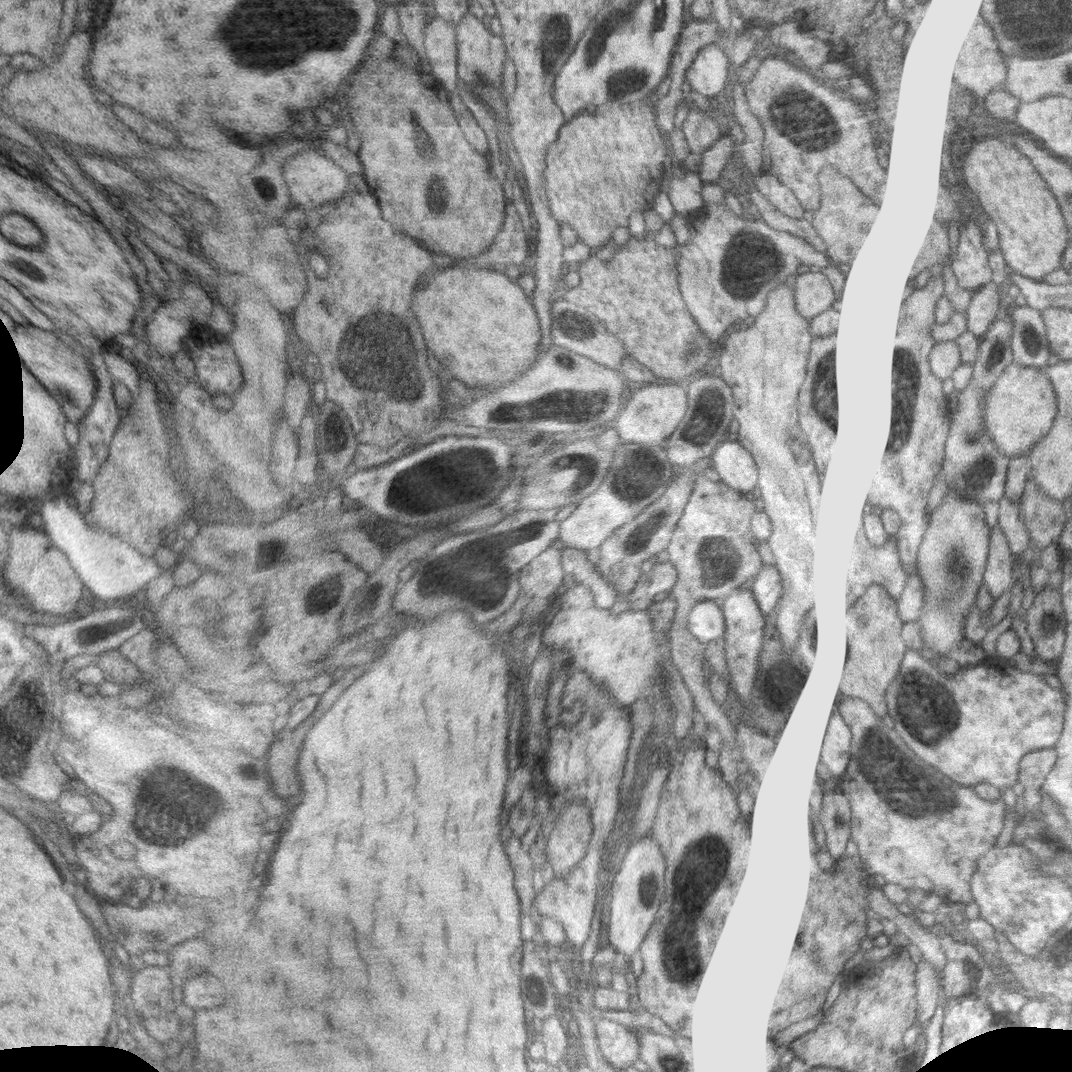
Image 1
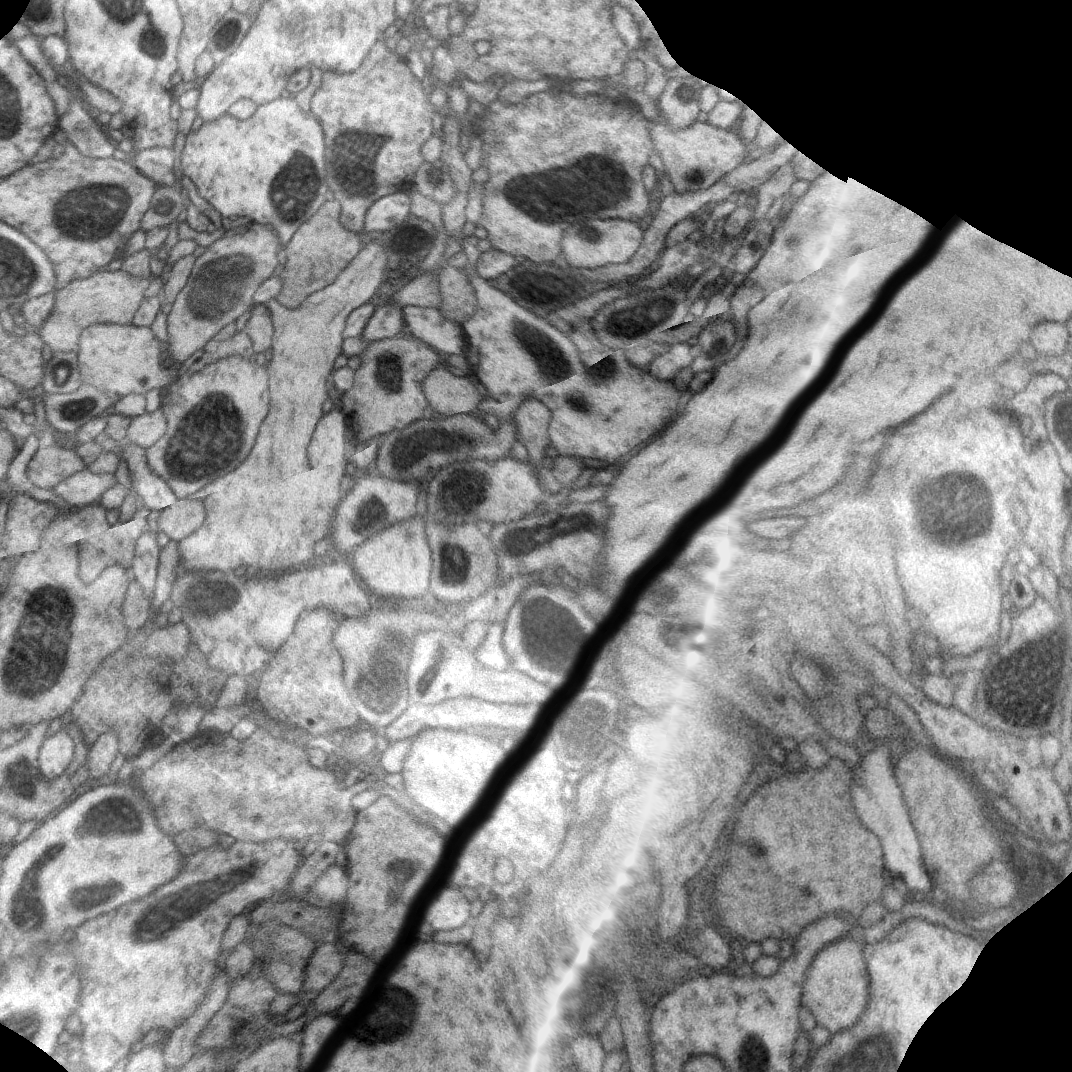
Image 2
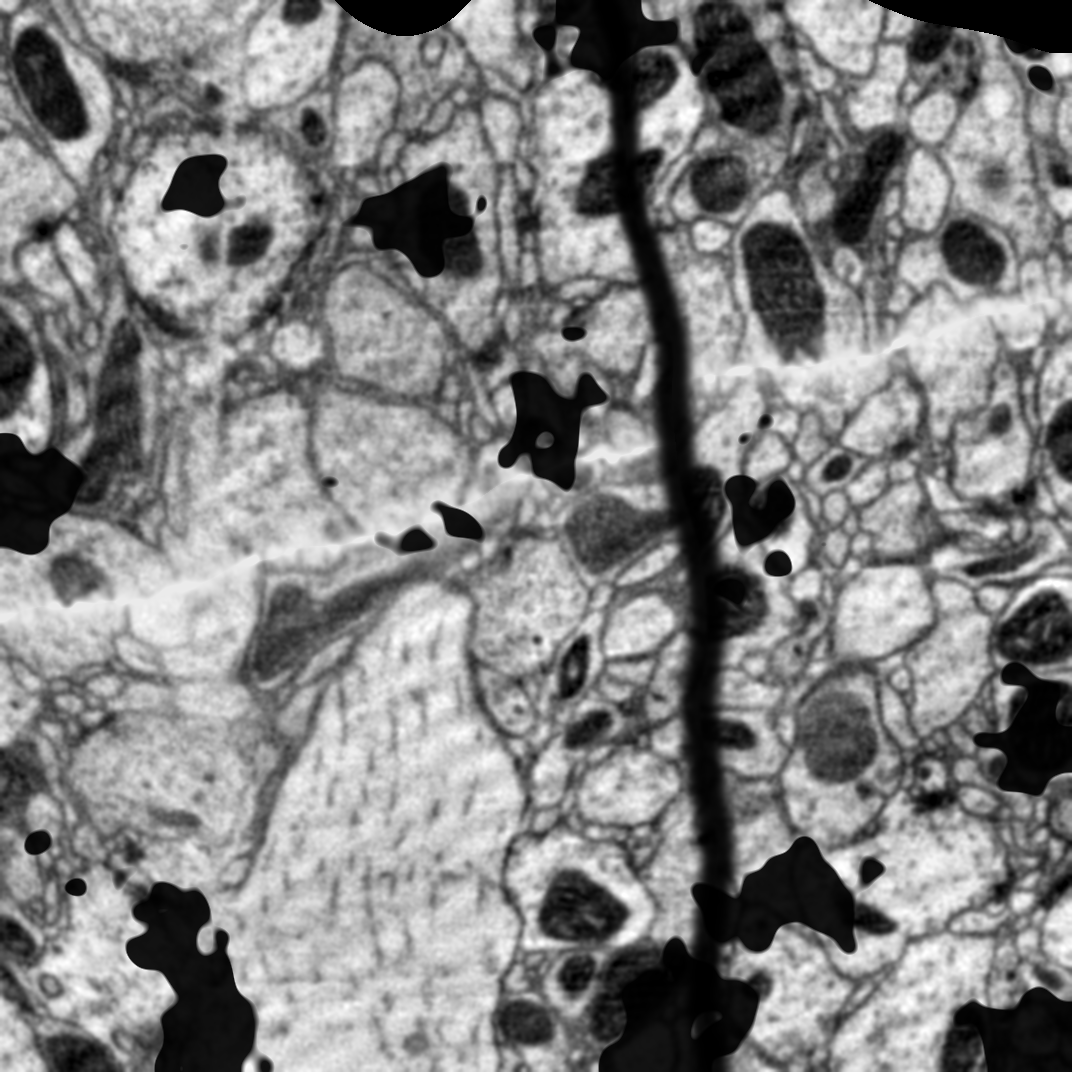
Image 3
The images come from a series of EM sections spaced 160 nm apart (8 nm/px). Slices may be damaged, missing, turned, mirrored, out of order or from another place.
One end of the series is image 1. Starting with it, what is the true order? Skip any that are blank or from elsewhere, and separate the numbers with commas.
1, 2, 3

